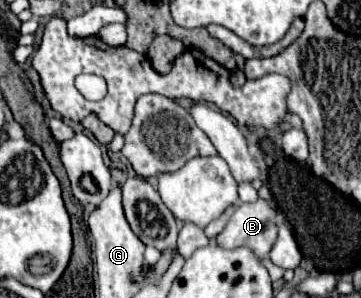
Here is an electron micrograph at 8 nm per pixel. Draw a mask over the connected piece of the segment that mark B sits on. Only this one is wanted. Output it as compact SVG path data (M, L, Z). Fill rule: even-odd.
M258 199L256 203L242 203L228 219L224 231L216 235L216 243L224 249L248 247L256 257L268 257L276 241L276 217L272 207Z

